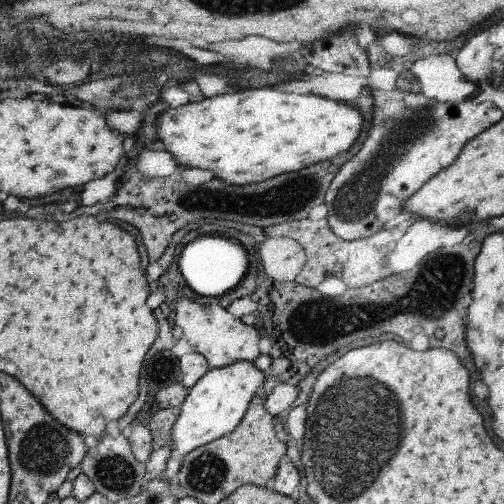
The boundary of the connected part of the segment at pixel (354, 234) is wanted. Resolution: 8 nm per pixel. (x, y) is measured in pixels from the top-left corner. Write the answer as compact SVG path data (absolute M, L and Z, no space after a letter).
M375 90L373 116L375 118L371 120L371 132L363 140L357 156L353 156L347 164L339 168L325 192L323 204L327 206L325 218L329 222L329 230L345 242L369 238L377 234L383 224L401 218L401 204L407 198L411 198L431 176L447 168L471 138L479 136L481 132L503 120L503 112L489 102L475 102L467 98L459 104L445 104L429 100L423 94L405 94L399 90Z

